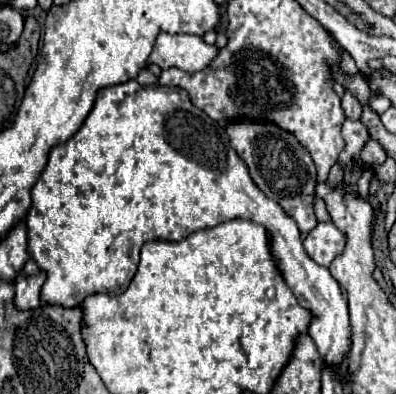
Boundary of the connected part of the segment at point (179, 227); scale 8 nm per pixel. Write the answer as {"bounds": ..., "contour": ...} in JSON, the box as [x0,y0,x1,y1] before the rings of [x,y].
{"bounds":[27,80,351,366],"contour":[[[127,80],[123,84],[115,84],[115,86],[107,86],[103,88],[101,92],[97,92],[97,100],[95,100],[95,110],[89,112],[87,120],[83,122],[83,126],[77,130],[77,134],[65,142],[65,144],[57,144],[51,148],[49,152],[49,160],[47,160],[47,166],[43,168],[41,176],[37,178],[35,186],[31,188],[31,198],[33,198],[33,204],[31,204],[31,210],[27,212],[27,252],[29,256],[35,260],[35,264],[41,268],[41,272],[45,272],[47,280],[41,288],[41,300],[45,304],[53,304],[53,306],[61,306],[61,308],[79,308],[83,304],[85,298],[97,294],[97,292],[107,292],[107,294],[121,294],[131,278],[134,277],[138,264],[139,264],[139,252],[141,252],[141,246],[149,240],[181,240],[185,238],[187,234],[191,232],[197,232],[197,230],[203,230],[203,228],[211,228],[211,226],[217,226],[225,220],[233,220],[233,218],[243,218],[243,220],[253,220],[261,226],[265,226],[271,234],[271,244],[273,244],[273,256],[277,258],[277,266],[287,282],[287,286],[293,290],[293,294],[297,296],[299,304],[305,306],[307,310],[313,312],[313,322],[309,326],[309,336],[313,338],[313,342],[317,344],[319,348],[319,354],[321,358],[331,364],[331,366],[341,366],[345,362],[345,356],[347,356],[347,350],[351,346],[351,326],[349,326],[349,314],[347,314],[347,300],[343,298],[341,294],[341,288],[337,284],[337,280],[329,274],[327,268],[315,264],[307,252],[303,250],[303,244],[301,244],[301,238],[299,238],[299,230],[297,230],[297,224],[283,212],[283,208],[269,200],[251,180],[249,176],[249,170],[245,168],[245,162],[237,156],[237,152],[229,146],[229,136],[225,132],[225,128],[211,120],[203,110],[195,108],[189,100],[189,96],[179,90],[179,88],[167,88],[167,86],[141,86],[137,84],[135,80]]]}

